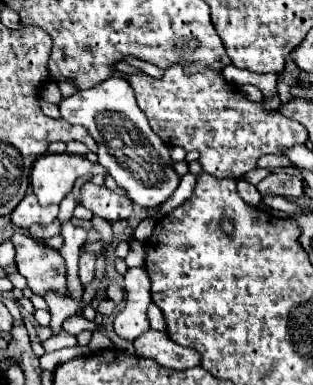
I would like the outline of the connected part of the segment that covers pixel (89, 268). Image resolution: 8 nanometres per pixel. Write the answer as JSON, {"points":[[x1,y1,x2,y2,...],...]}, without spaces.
{"points":[[81,252,81,258,79,258,79,280,87,286,91,284,91,280,95,278,95,260,99,256,107,256,105,252,103,254,91,254,91,252]]}

